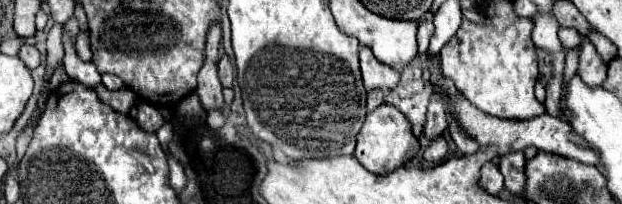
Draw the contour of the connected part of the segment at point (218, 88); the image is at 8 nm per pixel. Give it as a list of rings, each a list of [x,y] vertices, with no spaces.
[[[216,21],[208,27],[206,35],[206,49],[204,49],[204,65],[198,73],[198,87],[196,93],[202,101],[204,109],[216,109],[224,105],[222,99],[222,85],[218,81],[218,49],[222,41],[222,25]]]

